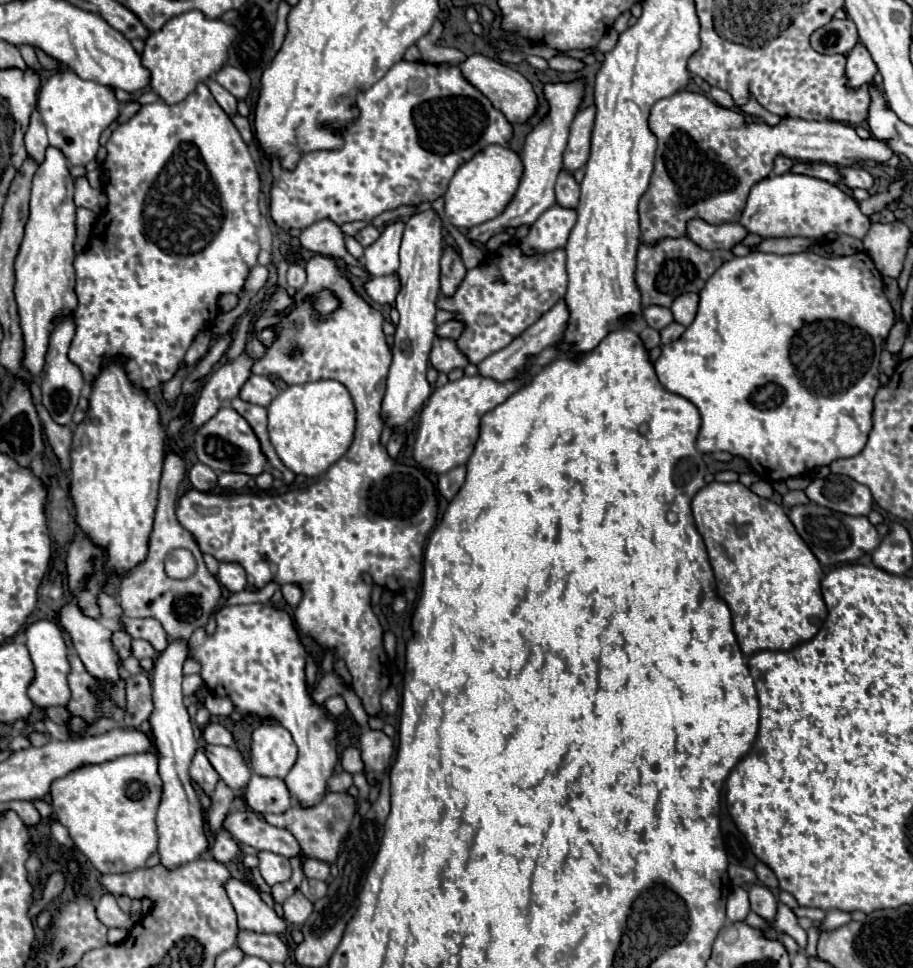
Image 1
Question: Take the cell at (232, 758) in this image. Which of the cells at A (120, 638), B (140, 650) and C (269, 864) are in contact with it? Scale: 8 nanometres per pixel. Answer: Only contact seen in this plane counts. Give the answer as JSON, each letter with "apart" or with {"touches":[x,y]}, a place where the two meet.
{"A":"apart","B":"apart","C":"apart"}

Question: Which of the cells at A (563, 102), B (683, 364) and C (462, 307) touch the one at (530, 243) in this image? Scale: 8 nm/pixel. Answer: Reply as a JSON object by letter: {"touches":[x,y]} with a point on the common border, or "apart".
{"A":{"touches":[541,214]},"B":"apart","C":{"touches":[538,252]}}

